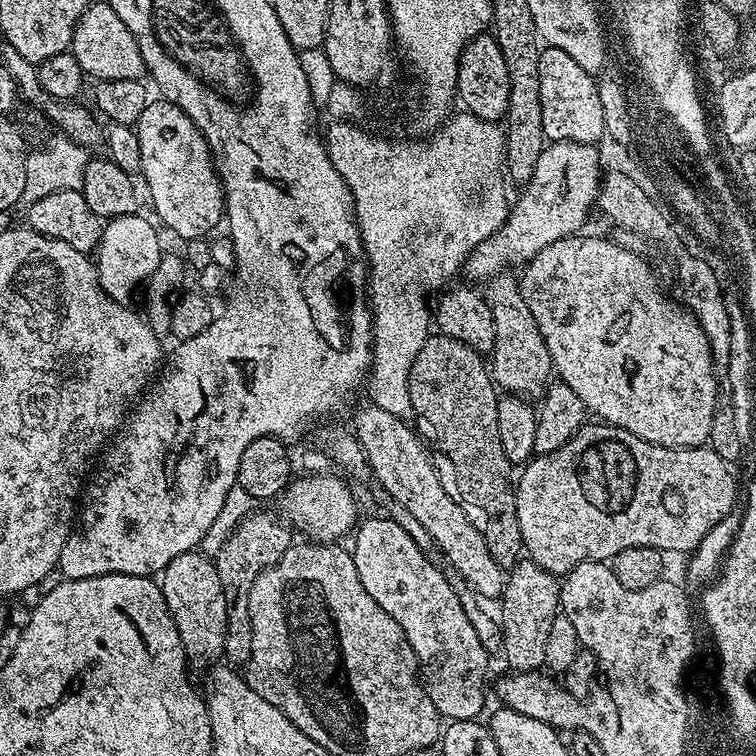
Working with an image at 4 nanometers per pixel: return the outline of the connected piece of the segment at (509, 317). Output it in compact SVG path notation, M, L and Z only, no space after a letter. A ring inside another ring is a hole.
M508 275L493 279L486 288L490 314L494 314L494 346L490 353L490 371L497 389L513 396L539 398L544 395L554 372L550 350L546 350L538 322L534 322L534 314L530 314L526 298L522 298L519 279L515 275Z

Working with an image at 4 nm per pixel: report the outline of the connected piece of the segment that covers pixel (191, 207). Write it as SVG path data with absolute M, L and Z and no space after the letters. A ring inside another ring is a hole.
M163 98L153 99L146 110L142 110L142 118L138 118L134 127L138 134L138 146L142 150L140 176L142 184L144 180L148 187L148 196L152 199L153 210L156 211L155 219L187 241L207 237L207 232L219 220L221 223L224 216L224 188L220 184L216 167L212 165L212 151L208 149L206 138L182 109Z

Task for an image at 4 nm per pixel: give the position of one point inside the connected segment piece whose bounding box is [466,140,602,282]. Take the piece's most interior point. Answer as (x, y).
(566, 181)

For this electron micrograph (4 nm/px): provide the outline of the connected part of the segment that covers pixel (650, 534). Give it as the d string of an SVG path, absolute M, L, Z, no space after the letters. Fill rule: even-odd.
M585 423L584 427L576 431L574 438L570 438L570 442L566 442L566 446L562 446L557 452L552 452L549 456L536 456L529 460L527 464L523 465L521 472L524 473L521 476L519 473L518 479L515 481L516 513L518 514L518 526L522 530L524 539L524 551L534 563L553 574L567 574L570 570L574 570L574 566L587 560L611 561L613 556L617 556L618 553L630 546L650 546L665 554L671 554L671 552L691 554L706 537L706 534L709 534L710 530L722 521L722 518L730 514L732 508L737 507L736 476L732 470L734 470L733 465L725 458L720 458L710 446L667 448L658 446L654 442L646 442L642 438L638 438L638 434L630 434L625 428L616 428L613 424Z

